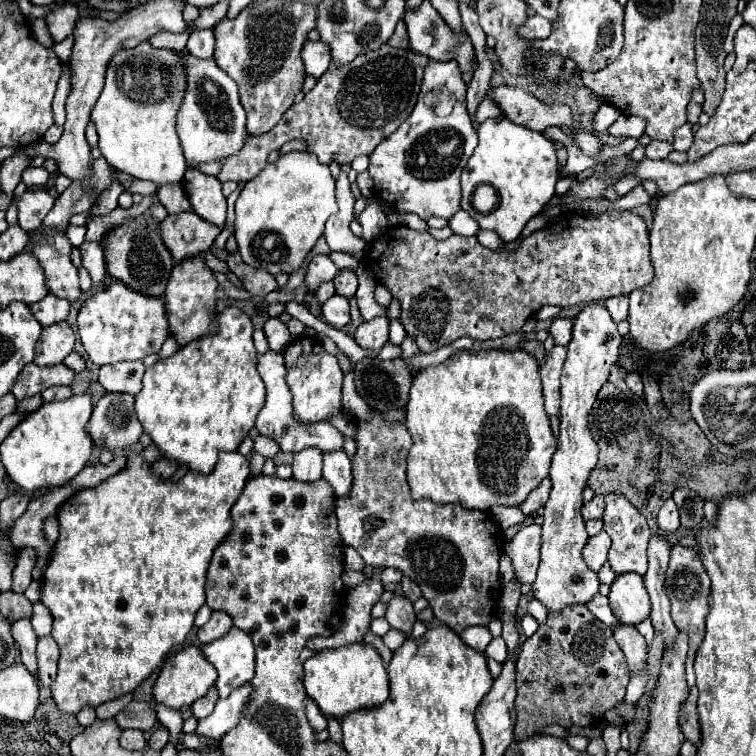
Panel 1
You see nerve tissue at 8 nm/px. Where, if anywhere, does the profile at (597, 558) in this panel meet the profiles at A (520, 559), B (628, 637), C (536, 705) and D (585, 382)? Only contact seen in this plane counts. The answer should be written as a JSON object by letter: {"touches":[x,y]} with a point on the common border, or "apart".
{"A":"apart","B":"apart","C":"apart","D":{"touches":[583,559]}}

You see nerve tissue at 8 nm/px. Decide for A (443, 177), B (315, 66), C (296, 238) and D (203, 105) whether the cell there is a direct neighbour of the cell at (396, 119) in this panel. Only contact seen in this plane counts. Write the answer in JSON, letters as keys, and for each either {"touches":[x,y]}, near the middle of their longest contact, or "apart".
{"A":{"touches":[410,112]},"B":{"touches":[326,70]},"C":{"touches":[317,158]},"D":{"touches":[235,152]}}

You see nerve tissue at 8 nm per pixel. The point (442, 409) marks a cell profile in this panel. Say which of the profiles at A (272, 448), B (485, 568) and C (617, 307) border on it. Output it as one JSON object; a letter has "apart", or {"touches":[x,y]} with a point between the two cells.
{"A":"apart","B":{"touches":[428,498]},"C":"apart"}

